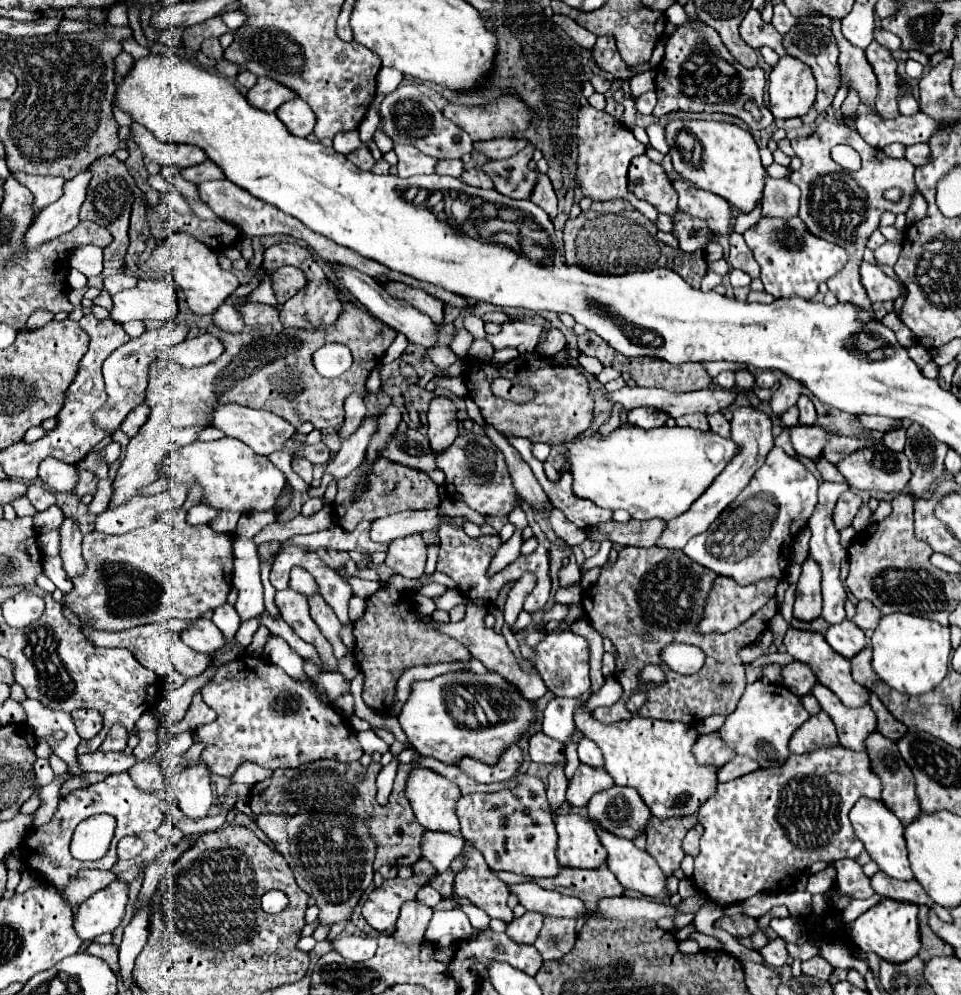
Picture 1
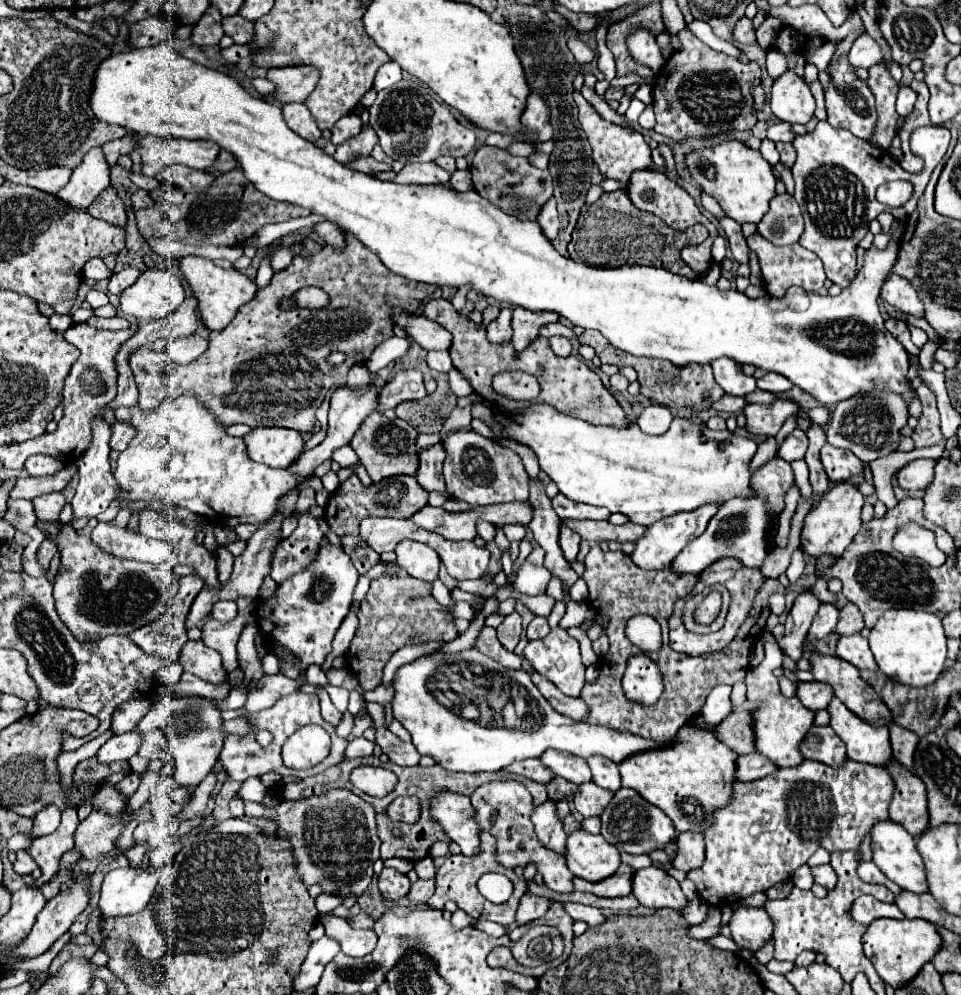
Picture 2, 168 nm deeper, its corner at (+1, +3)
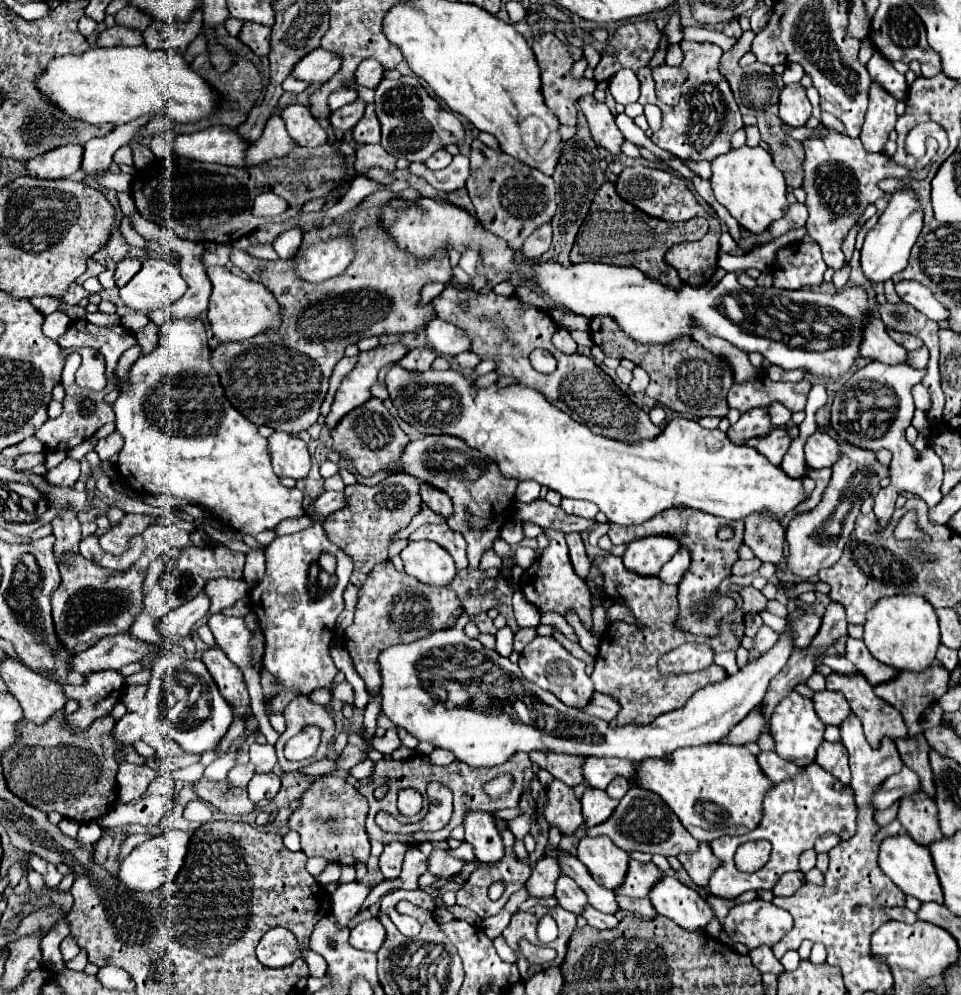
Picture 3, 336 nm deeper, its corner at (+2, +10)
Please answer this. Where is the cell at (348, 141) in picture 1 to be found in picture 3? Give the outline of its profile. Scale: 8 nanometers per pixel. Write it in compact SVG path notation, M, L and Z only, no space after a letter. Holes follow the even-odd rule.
M357 96L355 102L351 102L351 104L339 108L339 110L331 112L331 118L329 118L329 120L331 120L331 126L333 126L335 130L347 132L347 130L351 130L351 128L361 120L363 112L365 112L365 102Z

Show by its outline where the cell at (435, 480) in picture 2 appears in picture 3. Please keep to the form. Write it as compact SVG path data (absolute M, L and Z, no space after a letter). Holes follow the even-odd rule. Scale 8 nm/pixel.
M421 484L421 498L423 502L439 516L443 518L449 518L453 514L453 504L449 500L449 496L433 486L427 486L427 484Z

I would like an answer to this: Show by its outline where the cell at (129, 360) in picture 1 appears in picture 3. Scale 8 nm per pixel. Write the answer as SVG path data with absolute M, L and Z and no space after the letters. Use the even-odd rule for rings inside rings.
M137 212L131 214L131 222L133 222L133 228L135 228L145 240L155 240L155 242L159 242L165 250L169 248L169 250L173 250L173 252L177 252L177 254L181 256L179 268L181 268L181 276L187 280L189 288L187 288L185 296L181 296L181 298L169 308L169 316L177 316L177 318L197 318L201 312L205 312L205 310L209 308L209 296L211 296L211 288L213 288L211 282L209 282L207 270L205 270L205 266L203 266L203 262L201 262L201 258L203 258L203 254L205 254L205 248L203 248L201 244L181 240L181 238L177 238L177 236L175 236L173 232L169 232L169 230L163 230L163 228L159 228L159 226L153 226L149 220L145 220L145 218L139 216Z

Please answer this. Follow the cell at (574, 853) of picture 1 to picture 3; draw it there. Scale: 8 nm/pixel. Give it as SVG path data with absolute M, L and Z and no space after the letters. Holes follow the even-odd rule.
M585 836L579 842L577 858L587 866L587 870L597 878L597 882L609 890L621 888L625 880L625 870L629 868L629 854L617 848L609 838Z

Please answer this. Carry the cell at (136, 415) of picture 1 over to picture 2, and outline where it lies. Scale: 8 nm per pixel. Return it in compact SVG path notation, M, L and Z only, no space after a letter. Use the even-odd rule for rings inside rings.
M116 421L112 425L112 439L110 439L110 447L112 449L124 451L132 439L134 439L134 427L130 423Z

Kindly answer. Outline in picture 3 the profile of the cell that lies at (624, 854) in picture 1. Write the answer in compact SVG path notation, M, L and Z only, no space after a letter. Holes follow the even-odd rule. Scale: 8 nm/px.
M661 878L649 892L651 904L661 916L671 918L683 930L705 930L715 918L713 908L695 890L683 886L677 878Z

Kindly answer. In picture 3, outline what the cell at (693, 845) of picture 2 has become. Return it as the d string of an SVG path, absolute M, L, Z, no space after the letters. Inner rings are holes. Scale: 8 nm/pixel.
M705 842L699 844L699 850L697 850L697 852L679 854L677 858L679 858L679 862L683 864L683 868L687 870L687 874L691 876L691 880L693 880L697 886L701 886L701 888L707 886L713 870L715 870L717 866L721 866L721 864L717 862L717 858L713 856L711 848L709 848Z

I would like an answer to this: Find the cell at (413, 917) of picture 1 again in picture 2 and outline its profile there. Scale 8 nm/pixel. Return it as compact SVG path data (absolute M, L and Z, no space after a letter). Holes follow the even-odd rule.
M430 879L430 881L416 881L412 885L412 889L410 889L410 893L406 895L408 903L410 905L424 905L432 897L434 887L436 887L434 885L434 879Z

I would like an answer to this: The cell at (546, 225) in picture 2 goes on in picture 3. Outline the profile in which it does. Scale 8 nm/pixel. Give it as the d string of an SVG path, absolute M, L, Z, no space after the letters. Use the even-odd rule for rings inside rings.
M551 224L537 228L537 230L525 240L525 244L523 244L523 248L521 248L521 254L525 254L525 258L539 260L539 258L549 250L549 246L551 246L551 234L553 234Z

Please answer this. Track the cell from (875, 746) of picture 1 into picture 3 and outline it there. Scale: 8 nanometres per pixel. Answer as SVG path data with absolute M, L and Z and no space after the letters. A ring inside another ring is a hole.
M923 792L901 800L897 818L903 824L903 828L907 830L907 834L917 844L929 846L931 842L937 842L943 838L943 834L939 830L939 820L937 820L937 806Z

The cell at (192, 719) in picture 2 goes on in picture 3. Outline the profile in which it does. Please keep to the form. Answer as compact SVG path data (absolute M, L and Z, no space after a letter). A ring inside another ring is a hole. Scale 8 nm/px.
M161 654L151 664L151 680L145 696L147 710L157 718L159 732L179 742L185 752L211 750L229 730L233 712L225 698L221 698L213 676L199 658L185 658L177 654Z

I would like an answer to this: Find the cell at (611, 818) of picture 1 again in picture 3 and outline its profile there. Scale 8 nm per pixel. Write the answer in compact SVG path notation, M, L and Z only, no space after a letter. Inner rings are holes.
M639 786L629 788L629 792L621 798L617 810L607 822L587 828L587 836L601 836L601 834L609 836L625 852L639 850L647 854L661 854L665 858L679 856L681 852L683 854L693 852L699 846L699 842L681 826L679 818L669 810L665 800L659 794L653 794Z

